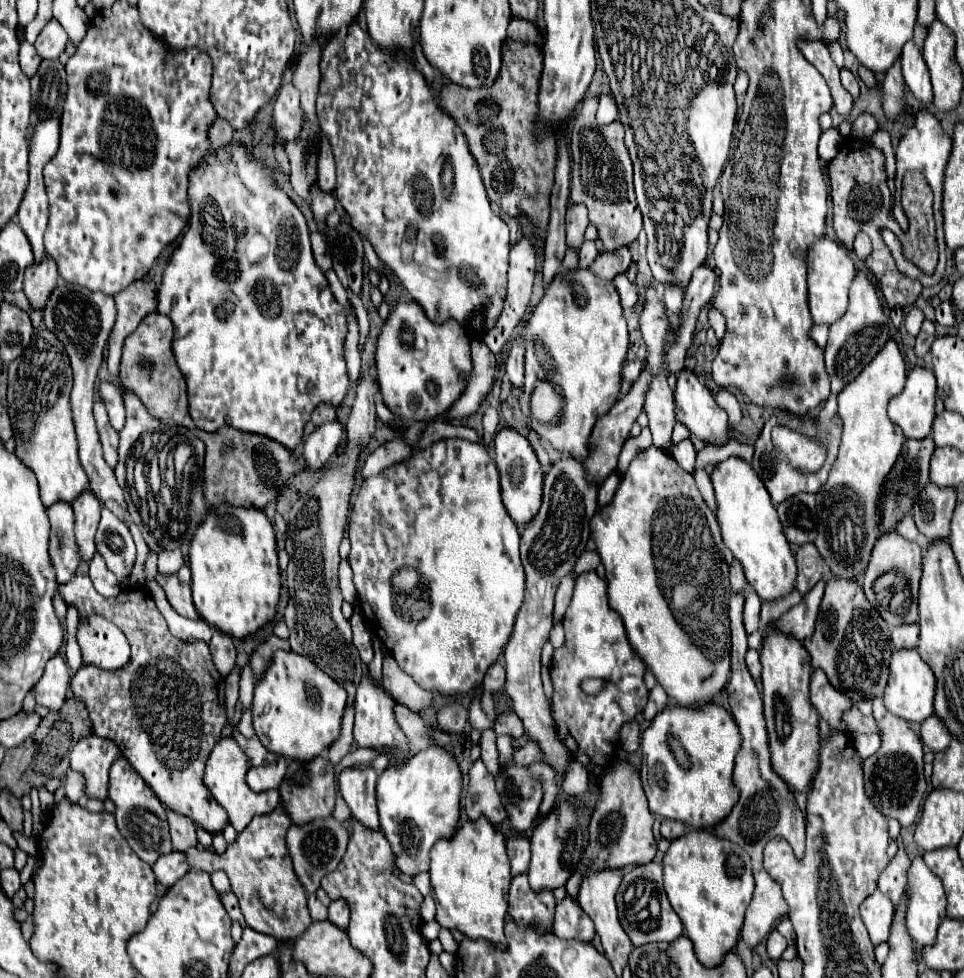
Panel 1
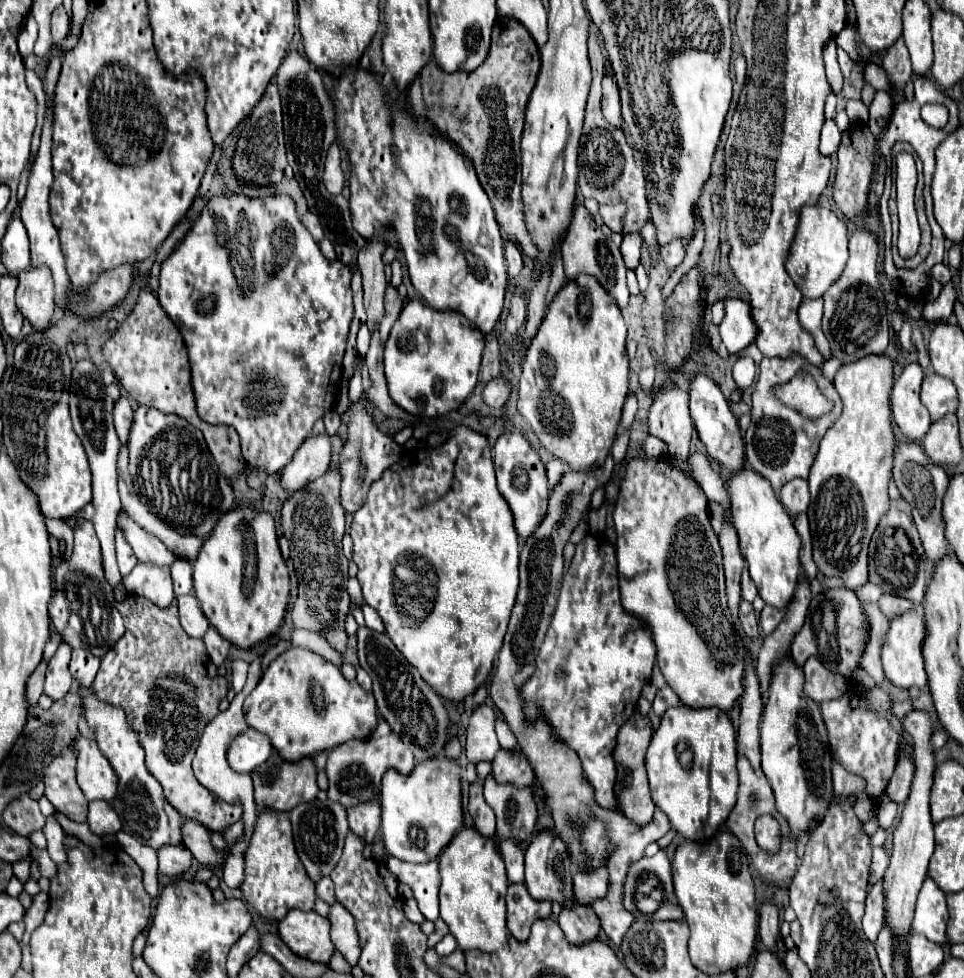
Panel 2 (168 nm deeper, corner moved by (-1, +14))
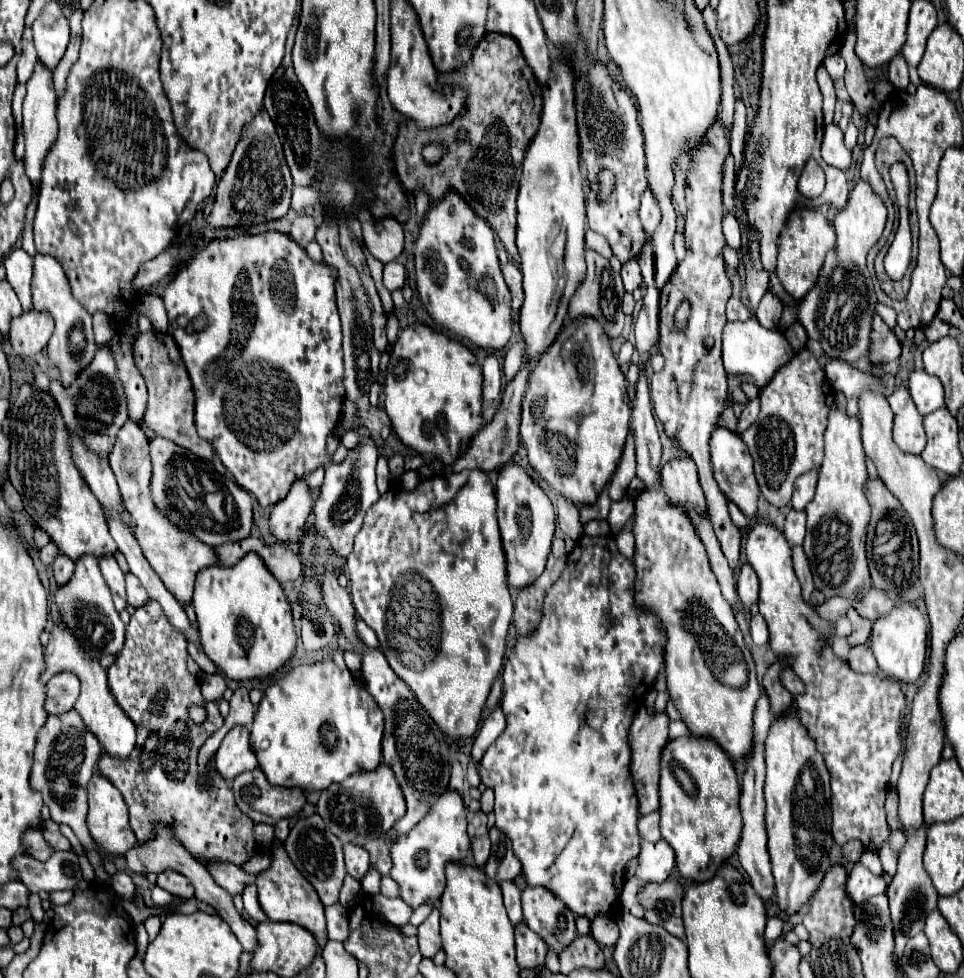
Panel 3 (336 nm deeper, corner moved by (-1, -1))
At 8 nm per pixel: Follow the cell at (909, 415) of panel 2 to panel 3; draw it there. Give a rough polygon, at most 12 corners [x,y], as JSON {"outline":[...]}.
{"outline":[[906,386],[888,398],[898,448],[920,454],[926,446],[922,416]]}

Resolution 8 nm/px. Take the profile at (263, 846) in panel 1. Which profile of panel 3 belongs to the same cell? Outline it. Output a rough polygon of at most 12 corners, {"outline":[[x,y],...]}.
{"outline":[[284,844],[256,874],[270,922],[294,922],[328,940],[324,906]]}

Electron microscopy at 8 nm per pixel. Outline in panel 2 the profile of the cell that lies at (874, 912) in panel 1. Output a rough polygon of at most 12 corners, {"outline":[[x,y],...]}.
{"outline":[[884,883],[866,897],[862,919],[866,937],[874,943],[886,921]]}

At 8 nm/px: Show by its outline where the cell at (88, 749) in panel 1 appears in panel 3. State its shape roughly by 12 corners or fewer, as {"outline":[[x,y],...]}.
{"outline":[[100,772],[88,782],[88,830],[112,856],[136,842],[118,788]]}

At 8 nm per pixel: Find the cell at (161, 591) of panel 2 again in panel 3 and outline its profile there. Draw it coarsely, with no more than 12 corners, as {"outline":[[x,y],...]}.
{"outline":[[120,428],[110,454],[136,540],[180,604],[196,572],[216,564],[210,546],[180,532],[148,490],[148,438]]}

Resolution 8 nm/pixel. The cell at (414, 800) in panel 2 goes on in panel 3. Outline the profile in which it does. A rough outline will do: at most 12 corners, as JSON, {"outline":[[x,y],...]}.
{"outline":[[448,790],[392,846],[402,900],[444,892],[466,858],[466,806]]}

